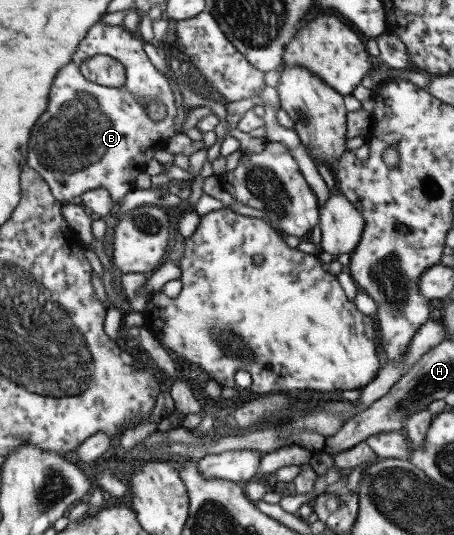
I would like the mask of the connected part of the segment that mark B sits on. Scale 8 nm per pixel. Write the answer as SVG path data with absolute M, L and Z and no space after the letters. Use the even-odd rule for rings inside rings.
M102 21L96 22L80 42L70 63L61 67L58 75L54 77L48 109L32 127L32 139L28 143L26 163L46 180L53 197L59 202L72 202L74 197L81 196L86 191L103 187L118 203L126 194L134 190L136 177L146 172L146 165L154 158L154 153L159 149L166 149L170 139L177 134L176 130L172 130L176 116L178 116L178 107L176 107L176 97L172 87L166 76L150 62L144 52L141 38L127 31L123 26L107 26ZM100 54L109 55L122 63L125 69L124 86L103 87L82 76L80 64L85 59ZM154 97L158 97L166 107L166 118L162 121L154 121L146 114L146 105Z

